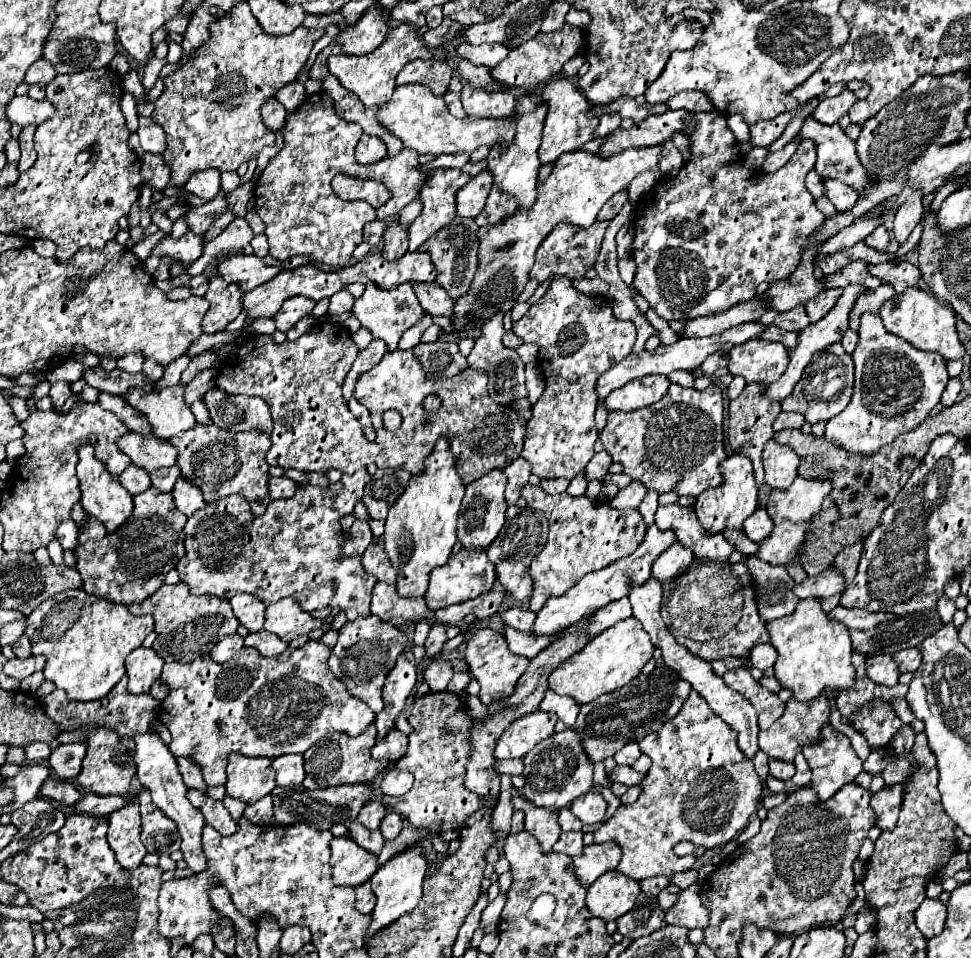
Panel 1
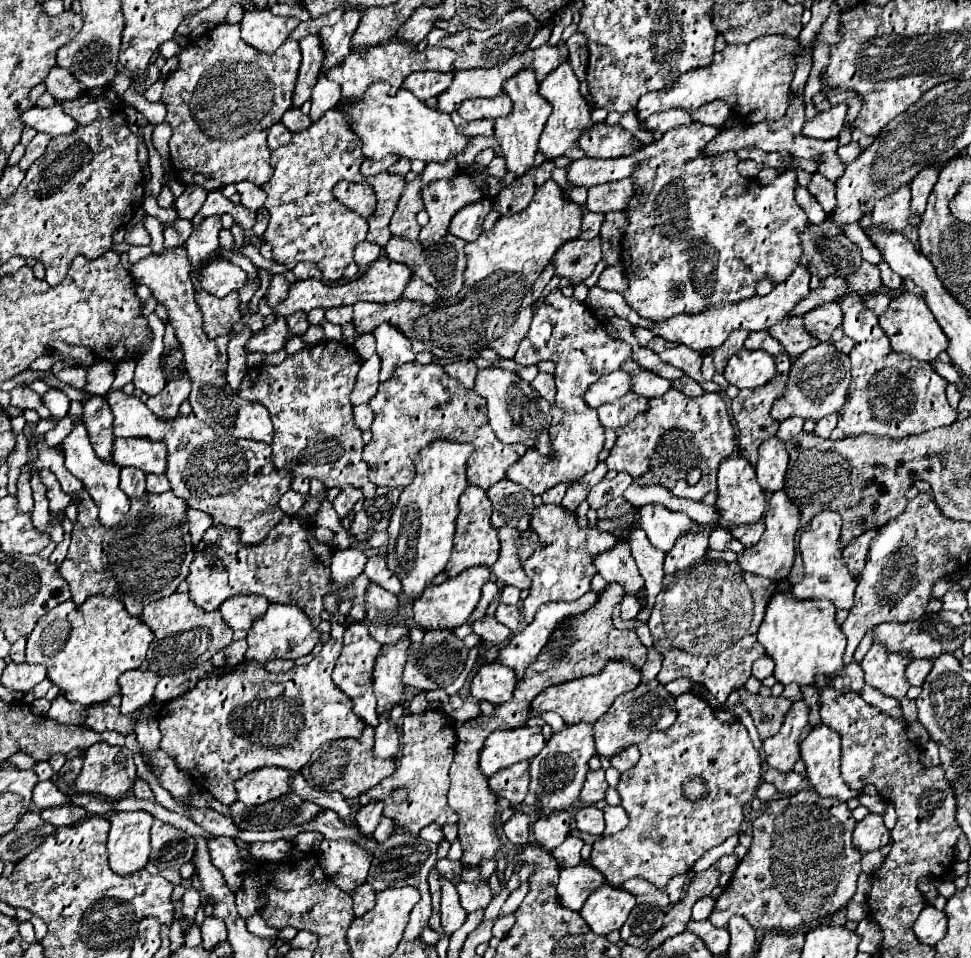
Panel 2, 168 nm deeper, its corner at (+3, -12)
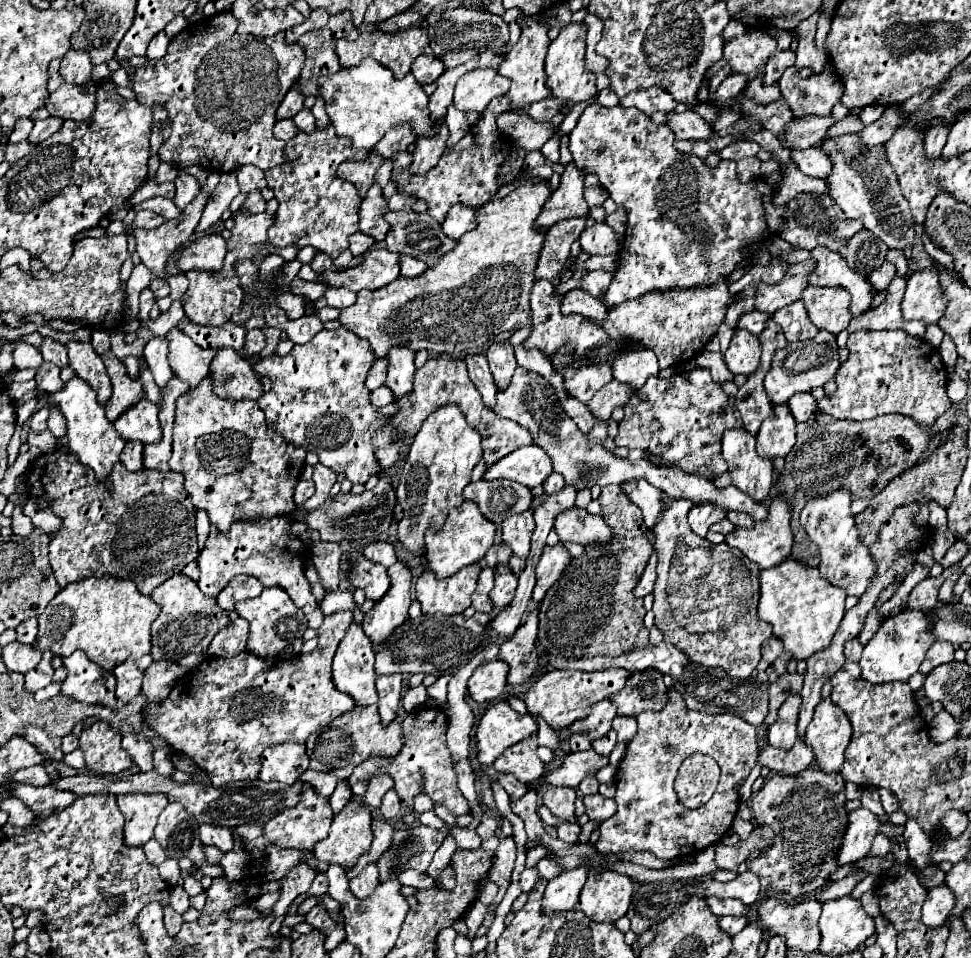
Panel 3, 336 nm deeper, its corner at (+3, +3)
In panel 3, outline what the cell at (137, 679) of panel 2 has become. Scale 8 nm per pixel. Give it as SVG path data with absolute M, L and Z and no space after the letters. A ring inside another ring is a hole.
M126 660L122 664L118 664L114 668L114 676L118 680L116 684L116 698L120 702L130 702L134 696L140 694L140 686L142 686L142 678L144 674L138 670L136 662L132 660Z

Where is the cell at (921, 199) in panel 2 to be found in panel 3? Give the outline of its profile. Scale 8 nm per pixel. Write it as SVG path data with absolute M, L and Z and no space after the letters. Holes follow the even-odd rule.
M934 122L932 128L926 132L924 152L926 152L926 158L928 160L940 158L940 152L942 152L942 148L946 144L948 132L950 132L950 128L946 128L946 124L942 124L942 122Z

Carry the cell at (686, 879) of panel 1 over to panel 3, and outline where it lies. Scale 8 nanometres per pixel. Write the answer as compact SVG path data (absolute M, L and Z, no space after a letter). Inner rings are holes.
M748 870L738 874L730 882L710 880L704 888L704 898L710 898L710 896L714 896L714 898L740 898L748 906L752 906L758 900L758 894L760 894L758 876L750 874Z

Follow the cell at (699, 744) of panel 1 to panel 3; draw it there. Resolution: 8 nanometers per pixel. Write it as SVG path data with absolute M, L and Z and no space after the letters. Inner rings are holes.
M670 688L668 690L668 704L660 710L660 712L644 712L642 716L638 716L638 732L636 736L630 740L628 748L626 748L626 756L618 766L616 772L616 804L618 810L612 818L604 820L600 824L600 838L596 842L598 852L630 852L630 850L646 850L652 852L658 858L664 860L674 860L674 858L684 858L684 856L692 856L708 846L714 846L722 840L722 836L730 830L734 814L738 810L738 782L744 780L750 770L756 766L756 758L760 754L758 748L758 734L756 734L756 726L748 724L744 718L736 716L736 714L708 714L708 712L696 712L696 710L688 710L688 706L684 704L682 696ZM694 752L702 752L712 756L720 770L720 782L718 788L714 792L714 796L710 798L710 802L706 802L700 808L686 808L676 792L674 792L674 778L676 772L680 768L680 764L684 762L686 756L694 754Z

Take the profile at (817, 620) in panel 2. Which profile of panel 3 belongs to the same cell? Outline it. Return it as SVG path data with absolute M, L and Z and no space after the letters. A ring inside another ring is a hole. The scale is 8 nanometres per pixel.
M794 558L782 564L762 570L760 574L760 604L758 618L772 624L772 632L784 644L784 652L794 660L806 660L808 656L822 652L830 646L842 616L844 616L846 592L832 586L812 566L806 566Z

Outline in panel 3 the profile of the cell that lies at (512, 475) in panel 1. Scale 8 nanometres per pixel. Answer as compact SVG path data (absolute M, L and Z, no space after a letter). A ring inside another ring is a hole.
M478 480L464 488L464 500L474 500L480 506L480 512L500 524L506 516L522 514L532 506L530 488L514 480Z

